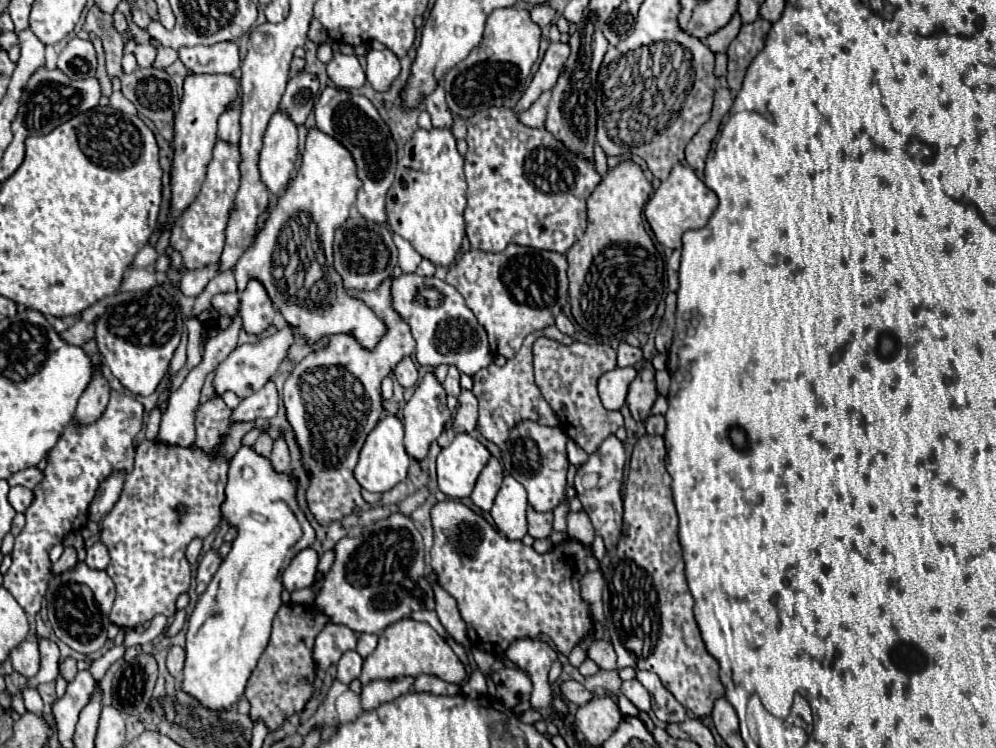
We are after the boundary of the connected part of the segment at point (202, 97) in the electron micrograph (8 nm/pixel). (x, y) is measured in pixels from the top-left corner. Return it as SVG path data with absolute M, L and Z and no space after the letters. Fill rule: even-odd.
M189 72L183 82L183 98L179 112L175 114L175 154L173 154L173 176L171 176L171 216L169 222L175 222L177 216L195 200L211 152L217 140L217 120L219 116L235 106L239 94L239 78L233 74L193 74Z

